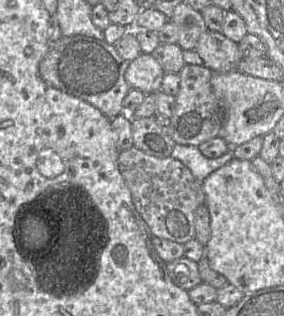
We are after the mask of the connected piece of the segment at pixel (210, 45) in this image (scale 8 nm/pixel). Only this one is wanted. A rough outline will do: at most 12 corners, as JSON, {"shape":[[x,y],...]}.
{"shape":[[209,29],[195,50],[212,72],[235,71],[238,43]]}

